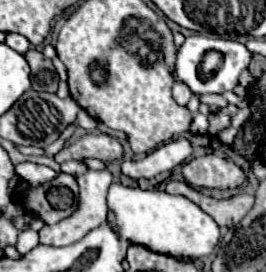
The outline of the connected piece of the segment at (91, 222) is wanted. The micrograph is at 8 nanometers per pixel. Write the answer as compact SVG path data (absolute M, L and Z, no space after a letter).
M87 171L83 175L77 177L77 183L79 183L79 205L75 209L75 213L55 225L43 225L43 229L39 231L39 239L43 245L71 245L75 241L79 241L83 235L87 235L91 229L99 227L106 221L106 215L108 212L107 206L107 194L109 185L113 181L113 175L109 171Z

